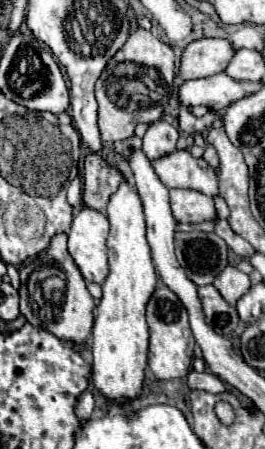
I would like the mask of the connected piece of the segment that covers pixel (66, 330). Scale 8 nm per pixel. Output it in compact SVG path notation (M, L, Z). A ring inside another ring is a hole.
M56 234L50 246L34 260L20 268L20 312L22 316L38 328L52 332L56 338L72 344L76 350L84 352L90 346L90 332L94 320L96 302L86 290L86 282L74 264L66 248L66 234ZM54 298L60 298L60 306L54 306Z

